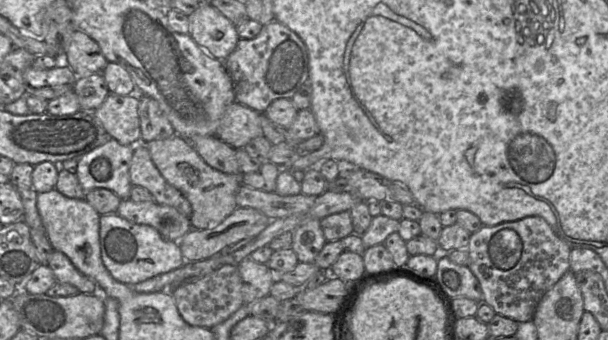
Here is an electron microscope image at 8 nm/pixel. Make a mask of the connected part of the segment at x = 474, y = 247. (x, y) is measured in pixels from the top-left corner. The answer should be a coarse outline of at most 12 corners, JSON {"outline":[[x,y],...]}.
{"outline":[[540,216],[471,235],[483,301],[517,323],[570,270]]}

